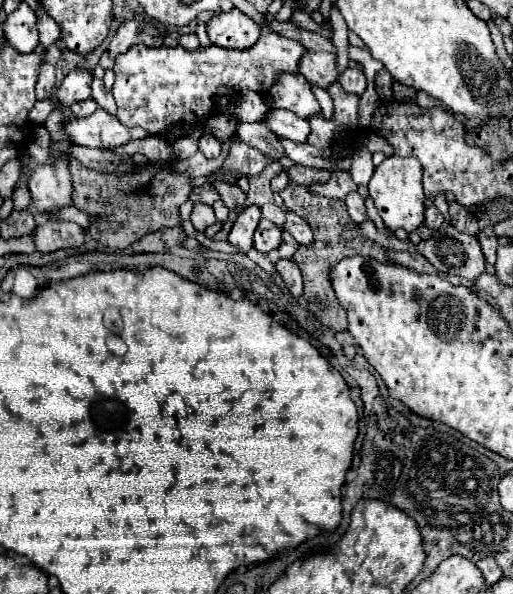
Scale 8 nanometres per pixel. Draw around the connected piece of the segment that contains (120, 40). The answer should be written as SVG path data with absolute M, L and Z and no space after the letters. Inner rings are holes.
M127 21L123 25L119 25L115 37L109 43L109 57L115 59L119 53L125 53L131 45L143 43L147 47L161 47L163 45L163 37L161 37L161 29L153 23L139 23L139 21Z

